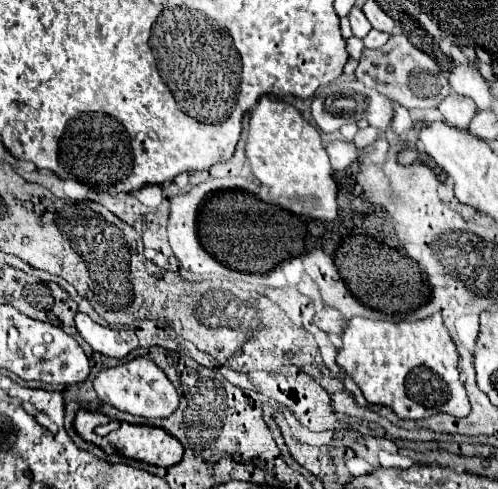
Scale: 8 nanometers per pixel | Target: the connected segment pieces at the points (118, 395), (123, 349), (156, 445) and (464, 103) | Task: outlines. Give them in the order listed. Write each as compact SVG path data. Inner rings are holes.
M136 357L117 368L101 370L95 378L97 396L117 410L145 418L169 418L179 408L179 394L171 380L149 358Z
M77 312L75 324L77 324L77 330L83 336L83 340L95 352L101 352L109 358L125 358L129 352L133 352L139 346L135 332L131 332L131 330L113 330L113 328L99 326L97 322L93 322L83 312Z
M121 422L121 426L109 432L103 438L105 446L99 446L107 454L113 454L113 448L119 448L119 454L131 460L139 460L153 466L169 468L183 458L181 442L169 436L163 428L155 426L137 426Z
M451 92L437 108L443 114L443 120L455 128L465 128L473 118L473 114L477 112L477 106L473 104L473 100L459 96L455 92Z

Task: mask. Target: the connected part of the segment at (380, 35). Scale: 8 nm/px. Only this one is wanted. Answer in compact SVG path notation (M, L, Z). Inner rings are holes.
M371 30L371 32L363 38L363 42L365 42L365 46L367 46L367 48L377 48L377 46L383 46L387 40L389 40L387 32L381 32L381 30Z

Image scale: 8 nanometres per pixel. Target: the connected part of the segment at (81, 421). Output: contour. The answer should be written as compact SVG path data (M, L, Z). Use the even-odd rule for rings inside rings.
M79 410L75 420L73 420L73 428L77 430L77 434L85 440L85 442L91 442L95 446L99 446L99 436L93 432L95 426L99 424L107 424L109 418L105 414L99 414L99 412L89 412L89 410Z

